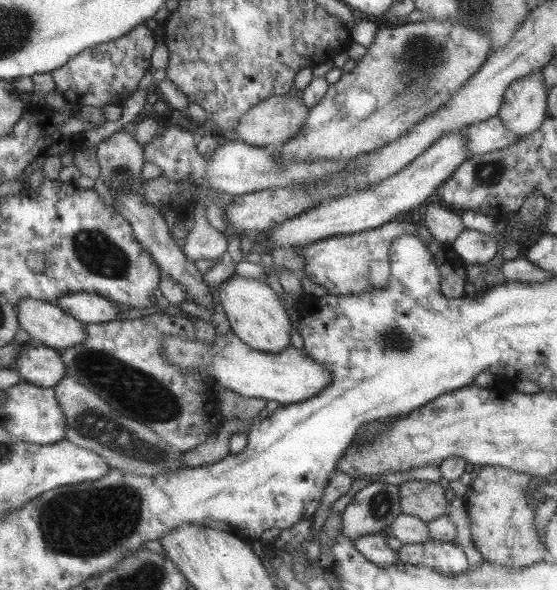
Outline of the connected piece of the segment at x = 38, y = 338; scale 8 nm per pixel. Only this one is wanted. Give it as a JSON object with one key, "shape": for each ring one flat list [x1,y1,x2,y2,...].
{"shape":[[21,298,16,304,19,326,30,335,29,344,63,349,85,338,84,323,66,314,54,302]]}

